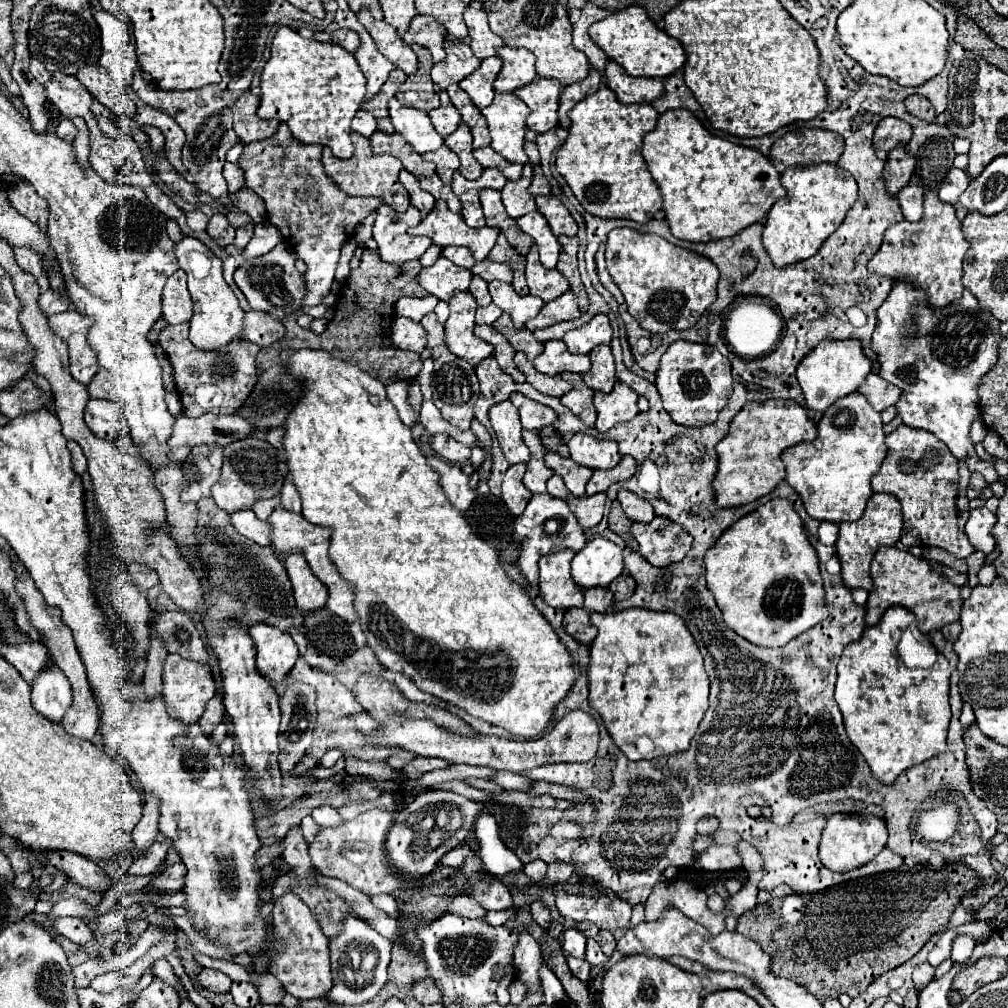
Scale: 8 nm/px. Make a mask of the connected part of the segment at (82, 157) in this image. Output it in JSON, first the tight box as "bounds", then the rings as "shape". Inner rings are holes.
{"bounds":[72,118,90,166],"shape":[[[72,118],[72,122],[76,124],[78,128],[78,138],[72,142],[74,146],[74,154],[78,158],[78,162],[82,162],[82,166],[90,166],[90,160],[88,160],[88,130],[86,130],[86,122],[82,118]]]}

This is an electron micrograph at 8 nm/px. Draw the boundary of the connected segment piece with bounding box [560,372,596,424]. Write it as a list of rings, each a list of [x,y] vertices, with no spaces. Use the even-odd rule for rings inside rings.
[[[564,372],[562,378],[574,384],[574,388],[560,398],[562,404],[568,406],[568,408],[570,408],[580,420],[584,420],[586,424],[594,424],[594,422],[596,422],[596,408],[594,408],[594,404],[592,404],[594,390],[584,384],[584,380],[582,380],[580,374]]]

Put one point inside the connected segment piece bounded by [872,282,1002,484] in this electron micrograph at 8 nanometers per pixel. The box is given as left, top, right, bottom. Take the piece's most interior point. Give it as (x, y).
(938, 356)

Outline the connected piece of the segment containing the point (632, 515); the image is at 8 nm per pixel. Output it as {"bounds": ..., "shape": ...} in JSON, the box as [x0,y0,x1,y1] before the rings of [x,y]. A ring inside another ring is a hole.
{"bounds":[618,490,656,522],"shape":[[[620,490],[618,492],[618,502],[622,504],[626,516],[634,522],[652,522],[652,518],[656,516],[654,514],[654,508],[648,500],[636,496],[634,492],[630,490]]]}

